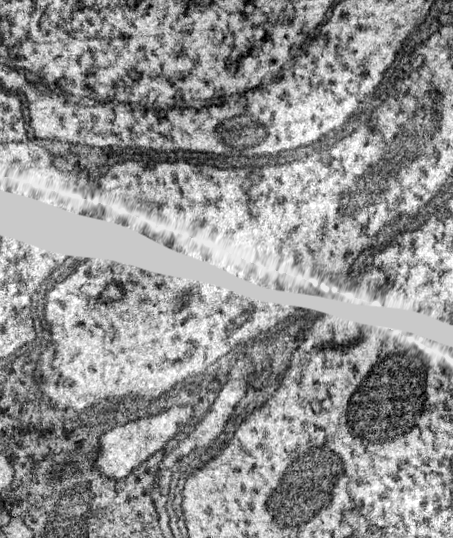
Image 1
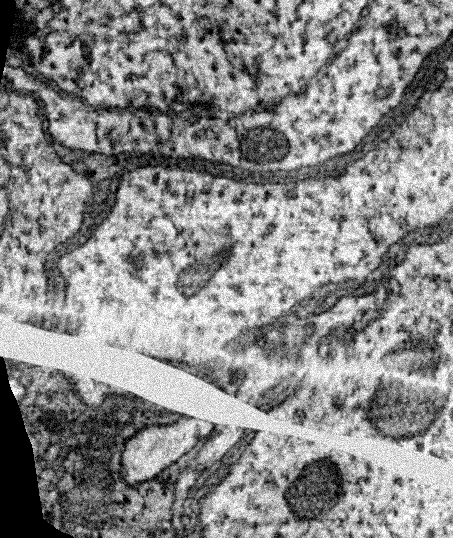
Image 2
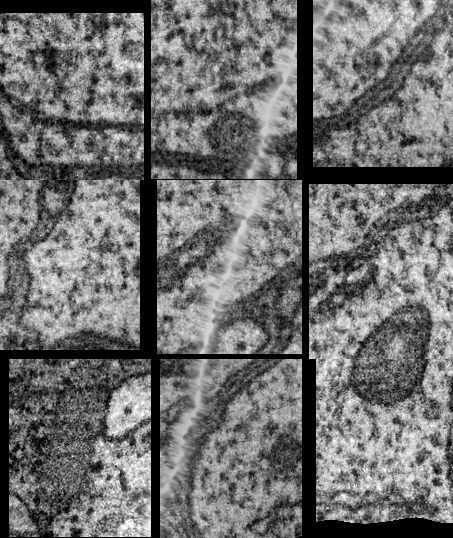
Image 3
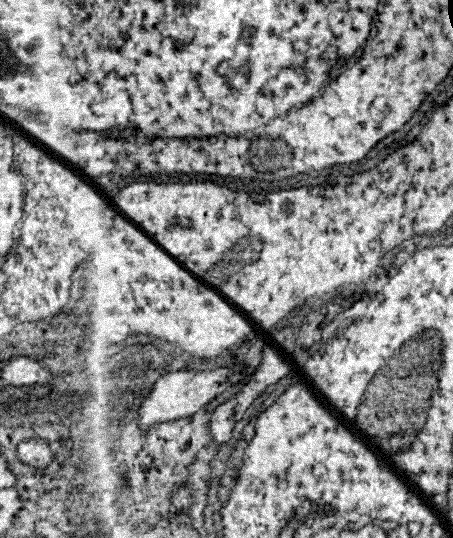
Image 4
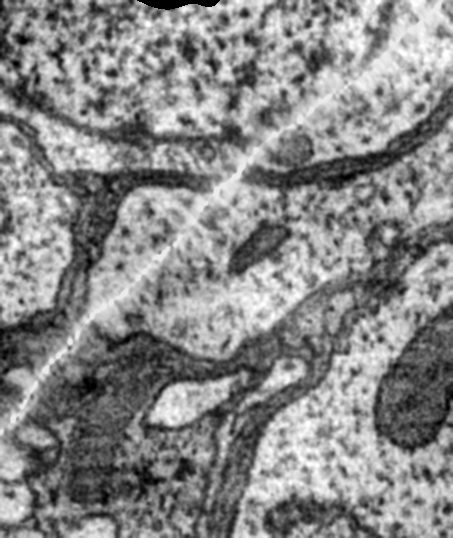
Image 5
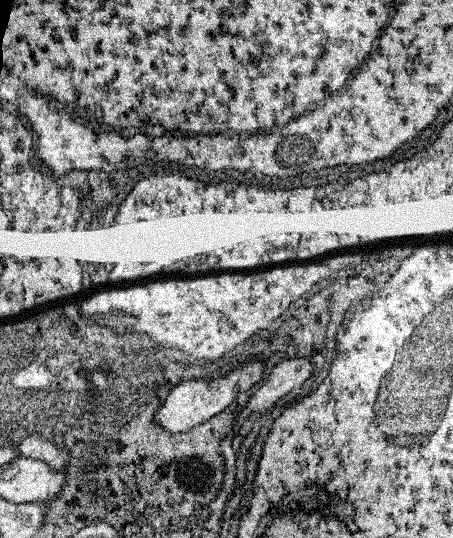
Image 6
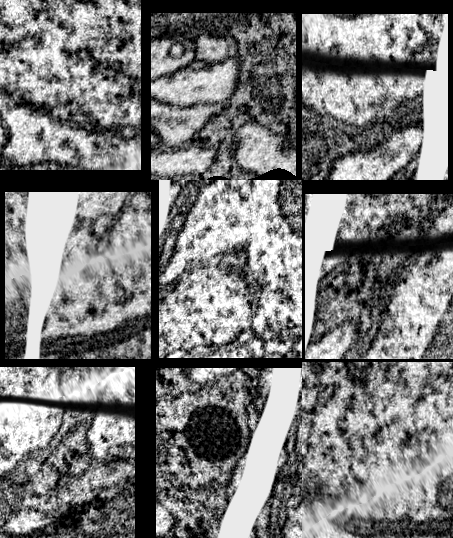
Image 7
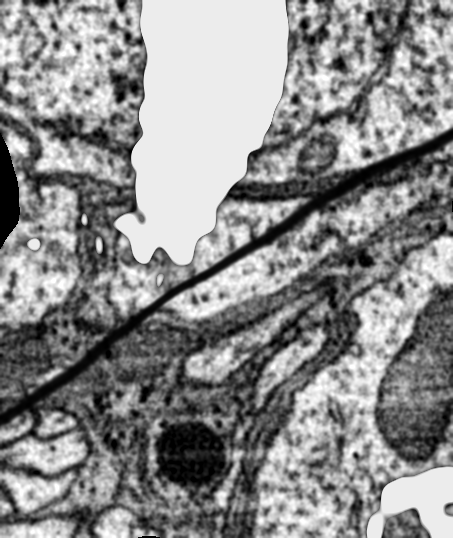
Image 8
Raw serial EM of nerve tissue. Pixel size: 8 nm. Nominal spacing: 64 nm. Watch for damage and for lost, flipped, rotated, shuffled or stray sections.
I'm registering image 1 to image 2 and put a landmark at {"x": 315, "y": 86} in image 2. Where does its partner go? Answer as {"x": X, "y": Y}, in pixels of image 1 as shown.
{"x": 296, "y": 72}

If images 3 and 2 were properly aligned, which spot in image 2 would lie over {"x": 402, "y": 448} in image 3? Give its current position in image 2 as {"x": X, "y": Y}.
{"x": 417, "y": 508}

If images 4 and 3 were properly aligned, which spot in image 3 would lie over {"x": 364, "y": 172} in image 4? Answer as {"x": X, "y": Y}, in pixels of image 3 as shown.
{"x": 352, "y": 125}

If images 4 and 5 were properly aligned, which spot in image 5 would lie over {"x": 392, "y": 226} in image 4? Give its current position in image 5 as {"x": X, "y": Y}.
{"x": 404, "y": 222}

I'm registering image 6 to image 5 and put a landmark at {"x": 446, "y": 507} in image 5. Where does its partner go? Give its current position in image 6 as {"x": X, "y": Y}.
{"x": 441, "y": 507}

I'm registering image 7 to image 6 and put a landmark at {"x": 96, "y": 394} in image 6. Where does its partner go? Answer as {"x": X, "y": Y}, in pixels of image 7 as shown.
{"x": 83, "y": 536}

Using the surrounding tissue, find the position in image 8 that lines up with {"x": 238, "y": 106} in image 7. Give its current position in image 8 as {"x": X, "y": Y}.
{"x": 76, "y": 482}

